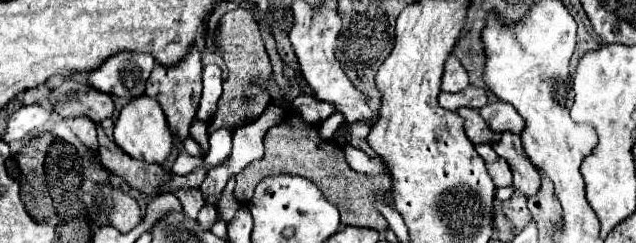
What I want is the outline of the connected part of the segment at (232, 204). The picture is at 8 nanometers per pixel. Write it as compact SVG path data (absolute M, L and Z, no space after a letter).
M235 176L231 177L231 181L228 181L225 191L223 191L221 197L219 197L217 213L219 213L219 217L221 217L225 223L229 223L229 221L235 217L235 211L241 207L241 203L235 199L234 188Z

